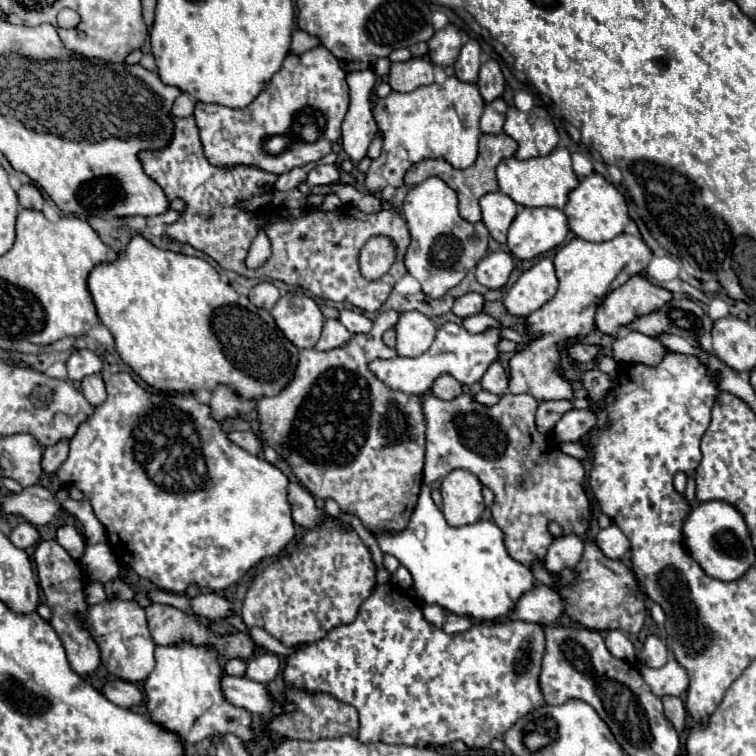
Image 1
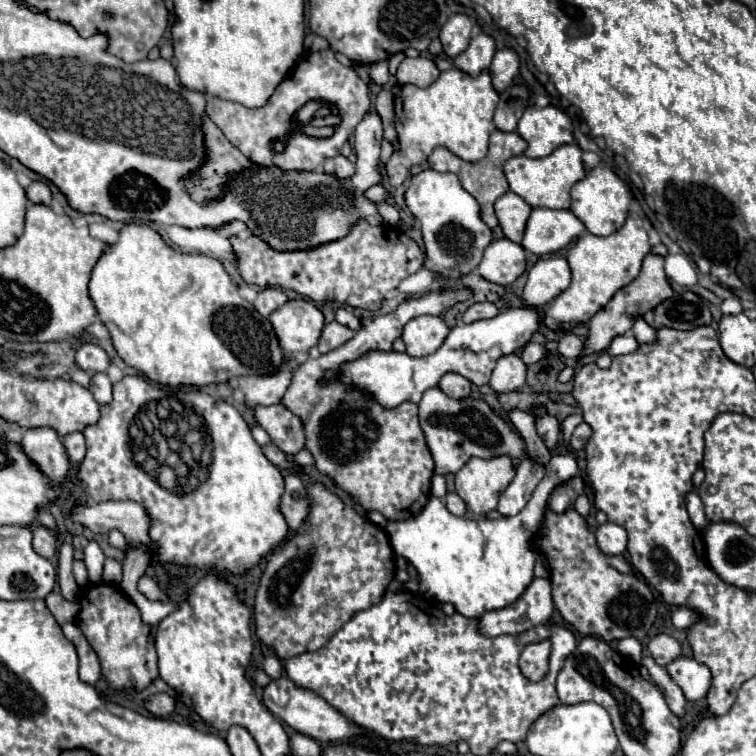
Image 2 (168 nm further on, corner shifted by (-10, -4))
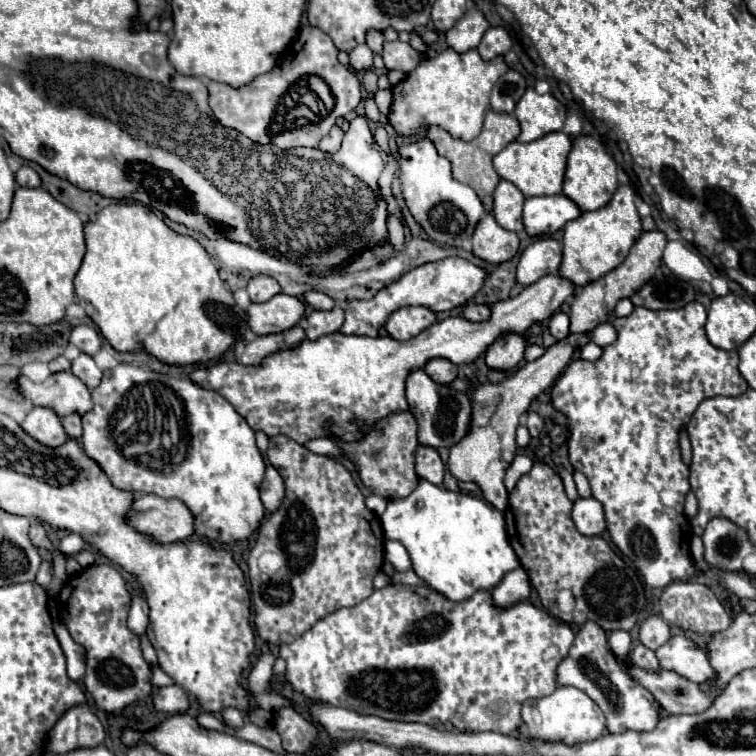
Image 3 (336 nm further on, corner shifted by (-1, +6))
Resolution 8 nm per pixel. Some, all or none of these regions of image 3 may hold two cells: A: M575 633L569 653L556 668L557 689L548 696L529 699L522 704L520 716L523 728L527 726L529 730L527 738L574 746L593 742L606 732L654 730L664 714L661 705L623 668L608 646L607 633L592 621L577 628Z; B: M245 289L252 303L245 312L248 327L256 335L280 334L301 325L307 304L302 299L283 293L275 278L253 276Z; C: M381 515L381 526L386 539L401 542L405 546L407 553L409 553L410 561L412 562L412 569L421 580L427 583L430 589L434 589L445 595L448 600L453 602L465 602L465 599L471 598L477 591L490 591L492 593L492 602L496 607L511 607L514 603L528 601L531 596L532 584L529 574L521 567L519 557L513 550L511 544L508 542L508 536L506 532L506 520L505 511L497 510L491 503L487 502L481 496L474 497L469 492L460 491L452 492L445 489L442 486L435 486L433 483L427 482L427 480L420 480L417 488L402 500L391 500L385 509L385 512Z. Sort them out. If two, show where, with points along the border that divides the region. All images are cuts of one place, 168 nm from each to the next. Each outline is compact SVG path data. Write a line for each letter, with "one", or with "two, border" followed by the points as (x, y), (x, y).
A: two, border (558, 686), (573, 685), (581, 689), (601, 710), (605, 718), (605, 729), (607, 731)
B: two, border (281, 292), (275, 293), (265, 301), (252, 303)
C: two, border (520, 567), (511, 569), (492, 588), (491, 592)

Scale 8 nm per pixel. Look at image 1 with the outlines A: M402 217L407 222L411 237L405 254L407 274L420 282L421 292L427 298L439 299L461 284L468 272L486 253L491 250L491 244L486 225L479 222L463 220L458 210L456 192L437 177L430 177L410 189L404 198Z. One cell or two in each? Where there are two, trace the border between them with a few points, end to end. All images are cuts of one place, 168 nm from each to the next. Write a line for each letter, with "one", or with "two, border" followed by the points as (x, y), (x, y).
A: one

